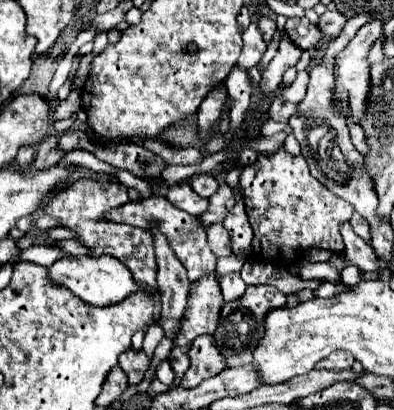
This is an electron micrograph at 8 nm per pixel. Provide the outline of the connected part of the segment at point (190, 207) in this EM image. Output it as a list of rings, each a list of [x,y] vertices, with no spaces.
[[[186,181],[168,187],[166,199],[168,199],[172,205],[176,205],[178,209],[182,209],[182,211],[186,211],[186,213],[190,213],[190,215],[200,215],[200,213],[204,213],[206,207],[208,207],[208,201],[202,199],[200,195],[196,195]]]

